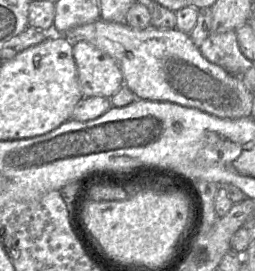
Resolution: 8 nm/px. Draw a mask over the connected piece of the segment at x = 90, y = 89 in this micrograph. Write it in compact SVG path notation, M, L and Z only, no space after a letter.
M73 42L73 58L83 97L111 98L124 84L117 62L91 43Z

